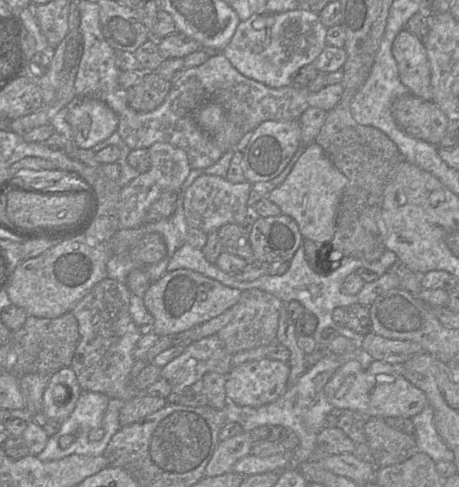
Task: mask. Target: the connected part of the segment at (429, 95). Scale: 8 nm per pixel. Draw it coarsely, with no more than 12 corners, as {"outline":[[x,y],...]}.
{"outline":[[402,29],[392,45],[401,82],[433,100],[426,48]]}

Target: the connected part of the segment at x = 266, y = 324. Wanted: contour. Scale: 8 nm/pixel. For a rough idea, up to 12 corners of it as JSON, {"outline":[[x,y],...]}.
{"outline":[[242,291],[217,336],[231,355],[272,344],[284,303]]}

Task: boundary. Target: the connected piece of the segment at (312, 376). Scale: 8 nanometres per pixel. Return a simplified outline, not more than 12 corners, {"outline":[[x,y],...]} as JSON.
{"outline":[[325,355],[271,403],[227,402],[227,422],[245,432],[290,428],[293,463],[315,458],[334,409],[324,387],[351,357]]}

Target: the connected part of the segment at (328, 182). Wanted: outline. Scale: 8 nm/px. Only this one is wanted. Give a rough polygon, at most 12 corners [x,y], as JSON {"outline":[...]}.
{"outline":[[307,145],[266,197],[303,239],[330,243],[348,184]]}

